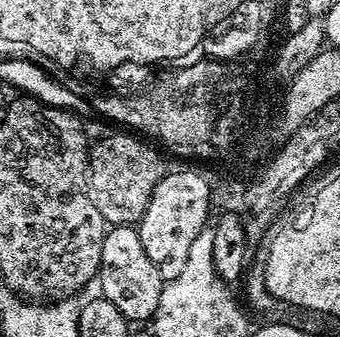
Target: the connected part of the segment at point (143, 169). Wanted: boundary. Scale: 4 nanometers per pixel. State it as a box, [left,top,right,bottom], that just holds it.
[88,132,168,226]

